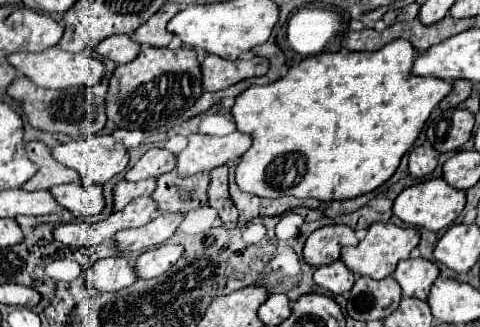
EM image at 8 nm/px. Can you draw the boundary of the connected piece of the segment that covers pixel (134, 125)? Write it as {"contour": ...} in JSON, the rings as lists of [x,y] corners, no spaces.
{"contour":[[[144,46],[142,52],[128,64],[122,64],[114,70],[114,76],[110,80],[108,96],[106,96],[106,114],[118,128],[126,130],[158,130],[172,126],[182,112],[186,112],[202,94],[202,70],[194,48],[180,46],[180,48],[152,48]]]}

